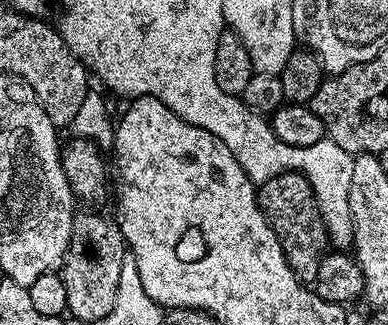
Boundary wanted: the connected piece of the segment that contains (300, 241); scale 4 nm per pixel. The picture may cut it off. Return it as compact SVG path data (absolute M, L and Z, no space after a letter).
M281 173L261 182L257 190L258 205L278 236L280 247L288 259L288 267L292 267L296 279L304 283L317 281L320 263L328 252L330 236L308 179L302 173Z

